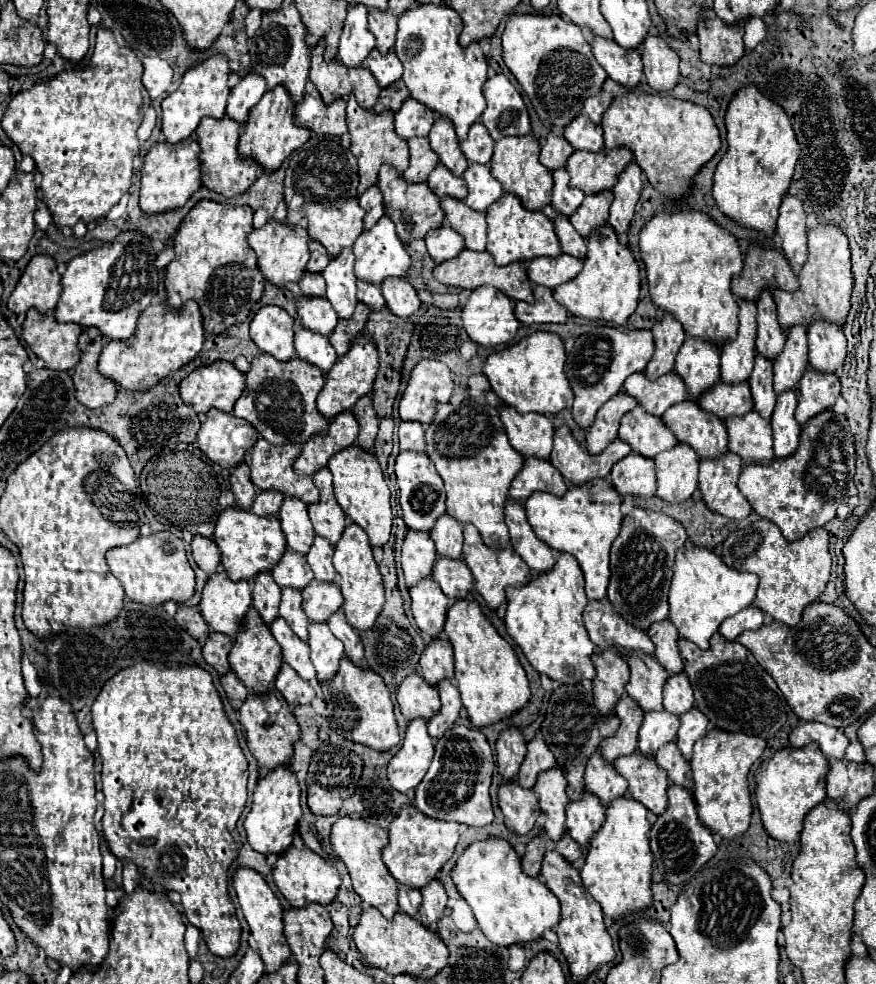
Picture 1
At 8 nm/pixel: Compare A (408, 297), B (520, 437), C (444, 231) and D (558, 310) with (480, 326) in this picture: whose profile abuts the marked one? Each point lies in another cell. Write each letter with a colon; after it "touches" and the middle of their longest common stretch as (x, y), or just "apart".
A: apart
B: apart
C: apart
D: touches (514, 314)

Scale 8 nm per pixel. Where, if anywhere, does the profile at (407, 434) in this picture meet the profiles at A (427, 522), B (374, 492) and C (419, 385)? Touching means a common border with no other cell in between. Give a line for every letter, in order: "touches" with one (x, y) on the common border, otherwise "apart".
A: touches (412, 449)
B: apart
C: touches (415, 421)

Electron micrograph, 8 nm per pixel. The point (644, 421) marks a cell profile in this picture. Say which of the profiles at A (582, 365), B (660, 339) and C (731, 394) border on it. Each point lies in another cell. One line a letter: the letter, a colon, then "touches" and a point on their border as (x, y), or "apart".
A: apart
B: apart
C: apart

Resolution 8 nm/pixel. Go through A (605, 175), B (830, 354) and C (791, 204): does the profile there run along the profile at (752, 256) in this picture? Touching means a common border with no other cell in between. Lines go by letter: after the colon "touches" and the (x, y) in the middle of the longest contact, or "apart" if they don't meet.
A: apart
B: apart
C: touches (787, 259)

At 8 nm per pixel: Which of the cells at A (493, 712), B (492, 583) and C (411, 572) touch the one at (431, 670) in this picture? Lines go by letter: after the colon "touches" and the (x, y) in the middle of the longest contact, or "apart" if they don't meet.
A: touches (453, 653)
B: apart
C: apart

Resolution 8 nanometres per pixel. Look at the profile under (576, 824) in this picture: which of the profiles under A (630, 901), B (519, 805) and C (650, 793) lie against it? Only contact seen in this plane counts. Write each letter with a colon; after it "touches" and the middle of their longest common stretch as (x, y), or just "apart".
A: touches (596, 830)
B: apart
C: apart

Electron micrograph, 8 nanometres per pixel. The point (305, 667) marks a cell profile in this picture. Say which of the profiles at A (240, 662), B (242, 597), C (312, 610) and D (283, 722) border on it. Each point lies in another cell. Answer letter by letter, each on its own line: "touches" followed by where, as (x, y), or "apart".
A: touches (276, 642)
B: apart
C: apart
D: apart

